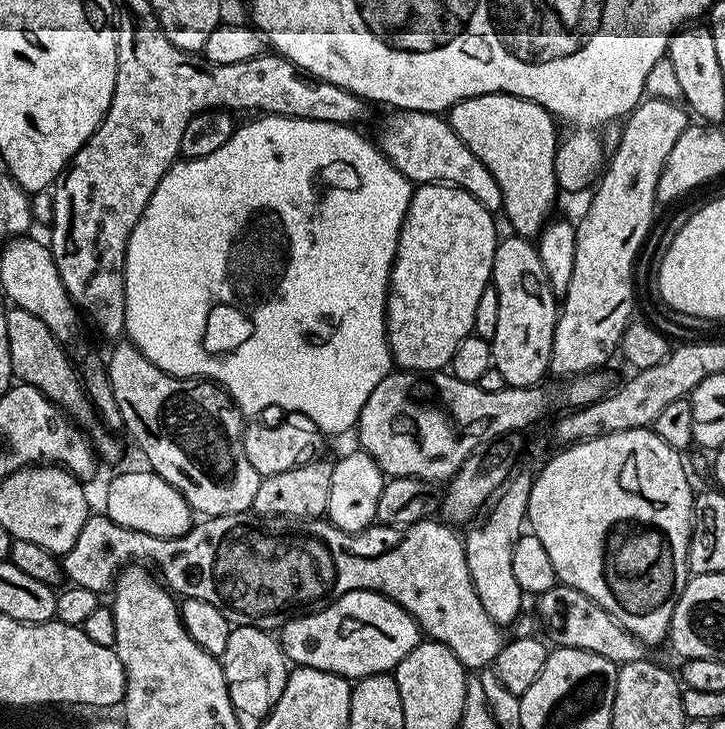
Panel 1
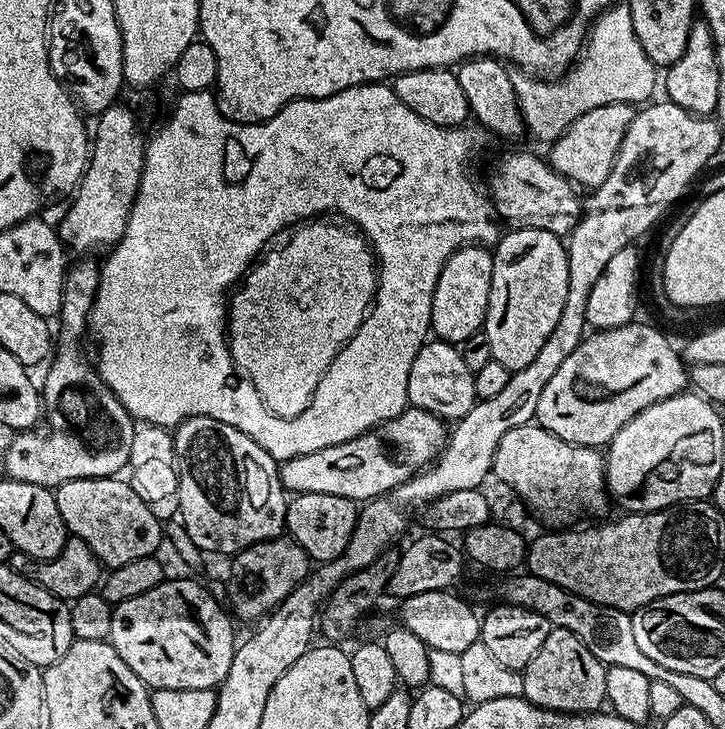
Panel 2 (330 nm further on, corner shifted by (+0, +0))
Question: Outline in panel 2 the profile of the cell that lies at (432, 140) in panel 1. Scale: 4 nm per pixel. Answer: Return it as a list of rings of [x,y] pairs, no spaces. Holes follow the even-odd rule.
[[[610,102],[606,106],[586,110],[558,139],[551,141],[549,148],[552,149],[546,153],[548,163],[558,170],[558,174],[581,189],[591,190],[602,186],[614,166],[614,158],[618,158],[622,138],[626,138],[626,130],[636,114],[637,109],[626,102]]]

